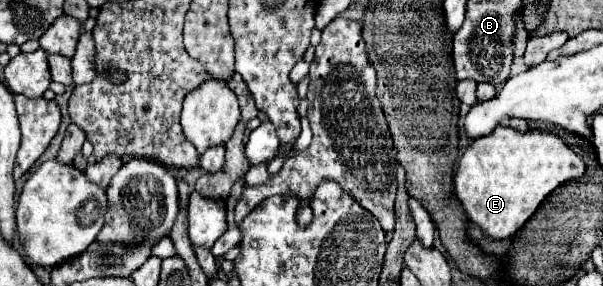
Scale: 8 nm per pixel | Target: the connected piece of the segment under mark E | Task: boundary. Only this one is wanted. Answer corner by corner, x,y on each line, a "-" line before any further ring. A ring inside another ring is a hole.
499,126
493,134
467,146
459,160
453,190
469,222
477,224
489,238
503,240
533,216
551,190
567,180
581,178
583,172
583,160
557,134
541,130
521,134
509,126

